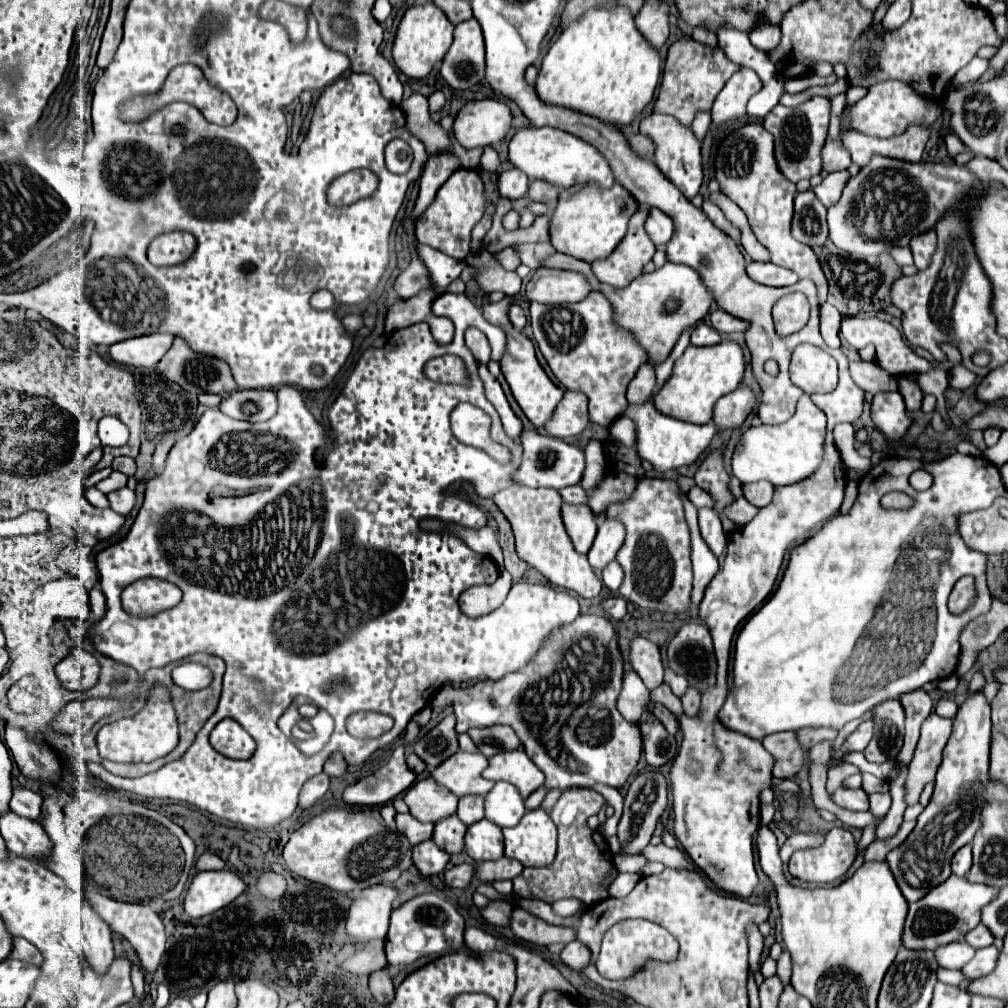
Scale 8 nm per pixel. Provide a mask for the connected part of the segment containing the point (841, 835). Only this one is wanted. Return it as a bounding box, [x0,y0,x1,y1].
[789,826,857,882]

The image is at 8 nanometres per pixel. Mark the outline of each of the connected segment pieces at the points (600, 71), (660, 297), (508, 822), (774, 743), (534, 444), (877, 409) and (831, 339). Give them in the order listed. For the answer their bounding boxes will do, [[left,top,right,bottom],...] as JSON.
[[535,4,661,124],[541,252,713,364],[485,782,525,828],[763,732,803,778],[513,430,585,490],[871,392,911,438],[819,304,841,348]]

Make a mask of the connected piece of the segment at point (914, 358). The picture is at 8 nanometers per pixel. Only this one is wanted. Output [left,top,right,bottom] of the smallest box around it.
[841,318,935,376]

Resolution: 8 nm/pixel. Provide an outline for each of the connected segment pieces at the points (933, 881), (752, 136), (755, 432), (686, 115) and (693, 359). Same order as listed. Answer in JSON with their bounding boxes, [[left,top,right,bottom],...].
[[887,692,991,902],[715,124,827,304],[731,394,825,486],[653,40,741,126],[655,340,745,424]]

